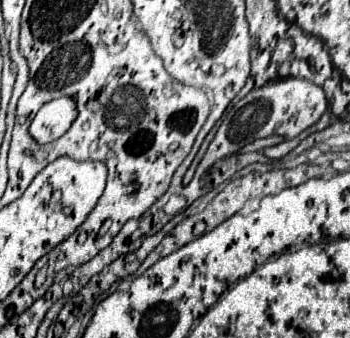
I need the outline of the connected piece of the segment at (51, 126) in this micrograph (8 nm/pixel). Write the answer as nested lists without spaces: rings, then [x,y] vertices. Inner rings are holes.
[[[60,96],[56,100],[46,102],[38,114],[34,116],[28,132],[38,144],[54,142],[58,136],[70,130],[70,124],[76,120],[78,110],[74,104],[74,96]]]

